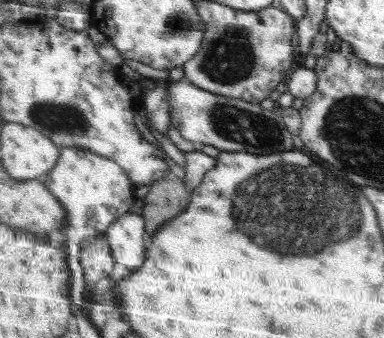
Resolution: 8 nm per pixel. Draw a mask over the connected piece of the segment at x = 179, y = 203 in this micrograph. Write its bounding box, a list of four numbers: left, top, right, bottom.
[143,178,193,247]

